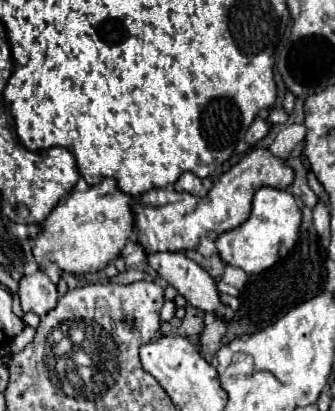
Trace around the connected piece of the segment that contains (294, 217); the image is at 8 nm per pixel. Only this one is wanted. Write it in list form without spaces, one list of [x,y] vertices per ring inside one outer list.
[[[261,187],[253,197],[253,209],[245,223],[239,227],[225,231],[217,237],[217,249],[221,259],[227,265],[241,267],[249,275],[261,273],[261,269],[269,269],[286,257],[297,243],[301,225],[301,209],[297,205],[297,197],[287,189]]]

